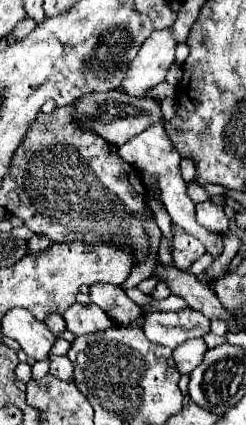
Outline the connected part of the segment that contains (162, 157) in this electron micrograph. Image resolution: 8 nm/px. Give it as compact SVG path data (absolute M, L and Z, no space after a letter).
M163 120L161 122L155 122L153 126L149 126L149 130L141 132L135 138L131 138L131 140L125 142L121 148L118 148L118 154L121 158L125 158L125 162L129 162L131 166L137 166L141 172L151 174L151 176L157 178L157 186L161 190L161 200L163 200L163 204L165 204L165 208L167 208L167 212L169 212L169 216L171 216L171 220L175 224L183 226L191 236L199 238L211 256L217 258L223 252L223 238L219 234L207 232L195 220L195 204L185 194L185 182L181 178L181 168L179 168L181 156L177 154L175 146L169 142L169 136L165 134Z

